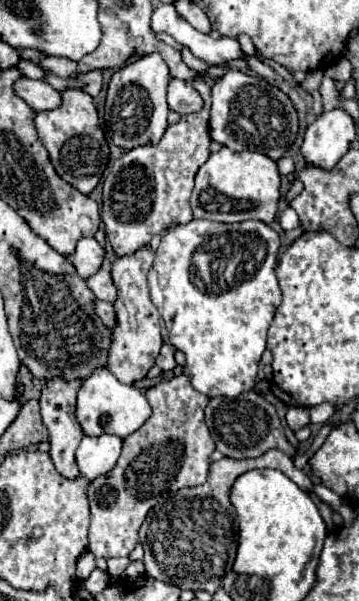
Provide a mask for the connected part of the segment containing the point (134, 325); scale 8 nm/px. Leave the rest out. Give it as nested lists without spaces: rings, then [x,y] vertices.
[[[144,245],[136,253],[118,257],[112,263],[112,281],[118,289],[118,299],[114,301],[116,325],[112,329],[112,343],[110,343],[106,367],[112,371],[112,375],[118,381],[128,383],[128,385],[148,375],[162,347],[160,313],[150,301],[150,293],[146,285],[146,273],[152,267],[152,261],[154,261],[154,251],[150,249],[150,245]]]

